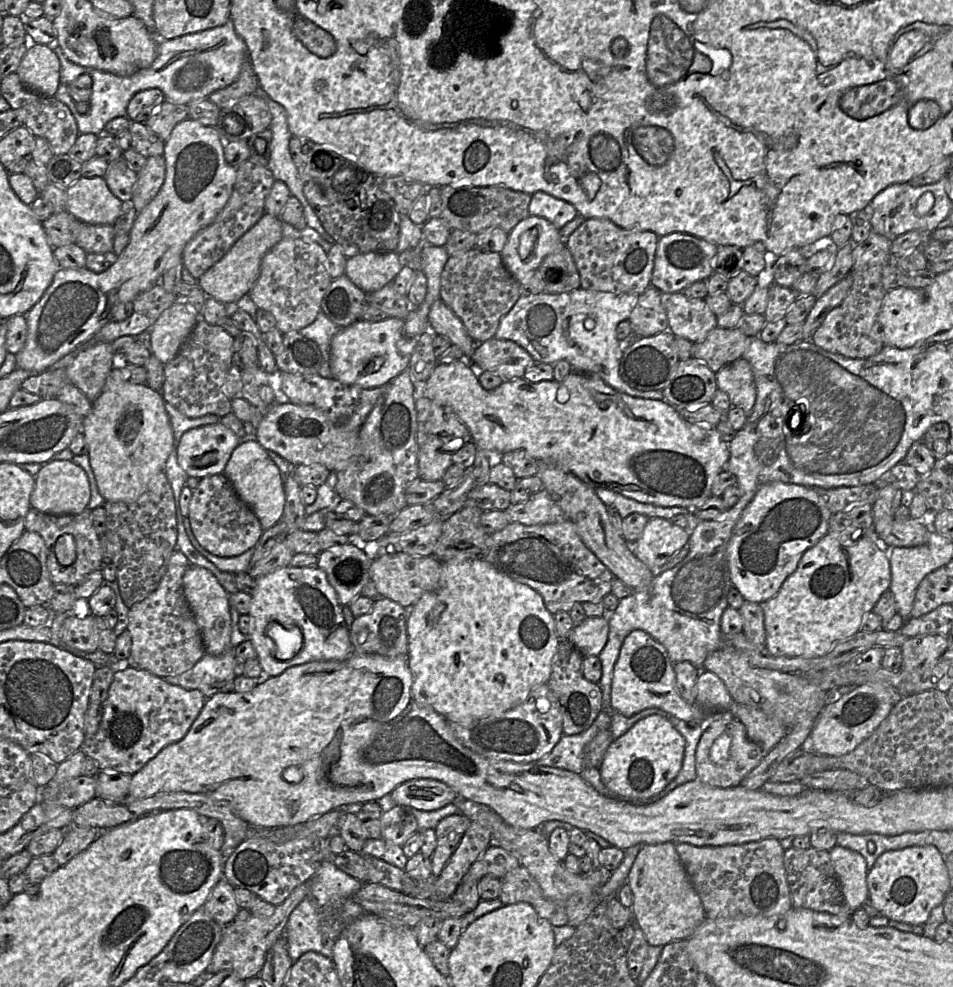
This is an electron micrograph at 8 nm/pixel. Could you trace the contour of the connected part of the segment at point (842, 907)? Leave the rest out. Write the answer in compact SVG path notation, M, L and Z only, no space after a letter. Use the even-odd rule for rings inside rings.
M790 847L784 850L783 857L793 908L826 912L840 917L851 916L853 911L842 893L828 851L813 847L808 849Z

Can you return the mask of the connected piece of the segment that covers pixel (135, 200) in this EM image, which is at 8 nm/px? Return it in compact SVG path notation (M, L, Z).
M163 155L146 158L146 163L137 173L131 205L139 213L157 195L165 180L165 159Z

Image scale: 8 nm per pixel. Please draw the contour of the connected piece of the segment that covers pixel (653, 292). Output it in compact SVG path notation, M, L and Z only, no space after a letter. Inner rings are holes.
M651 285L640 294L628 321L632 332L641 337L653 336L668 330L668 317L661 302L661 291Z

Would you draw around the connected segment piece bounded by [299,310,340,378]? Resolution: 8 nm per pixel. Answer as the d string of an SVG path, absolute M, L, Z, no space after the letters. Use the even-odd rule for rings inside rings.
M321 310L313 323L299 331L303 336L315 341L320 348L323 361L318 374L324 378L332 378L330 369L331 340L339 329Z

